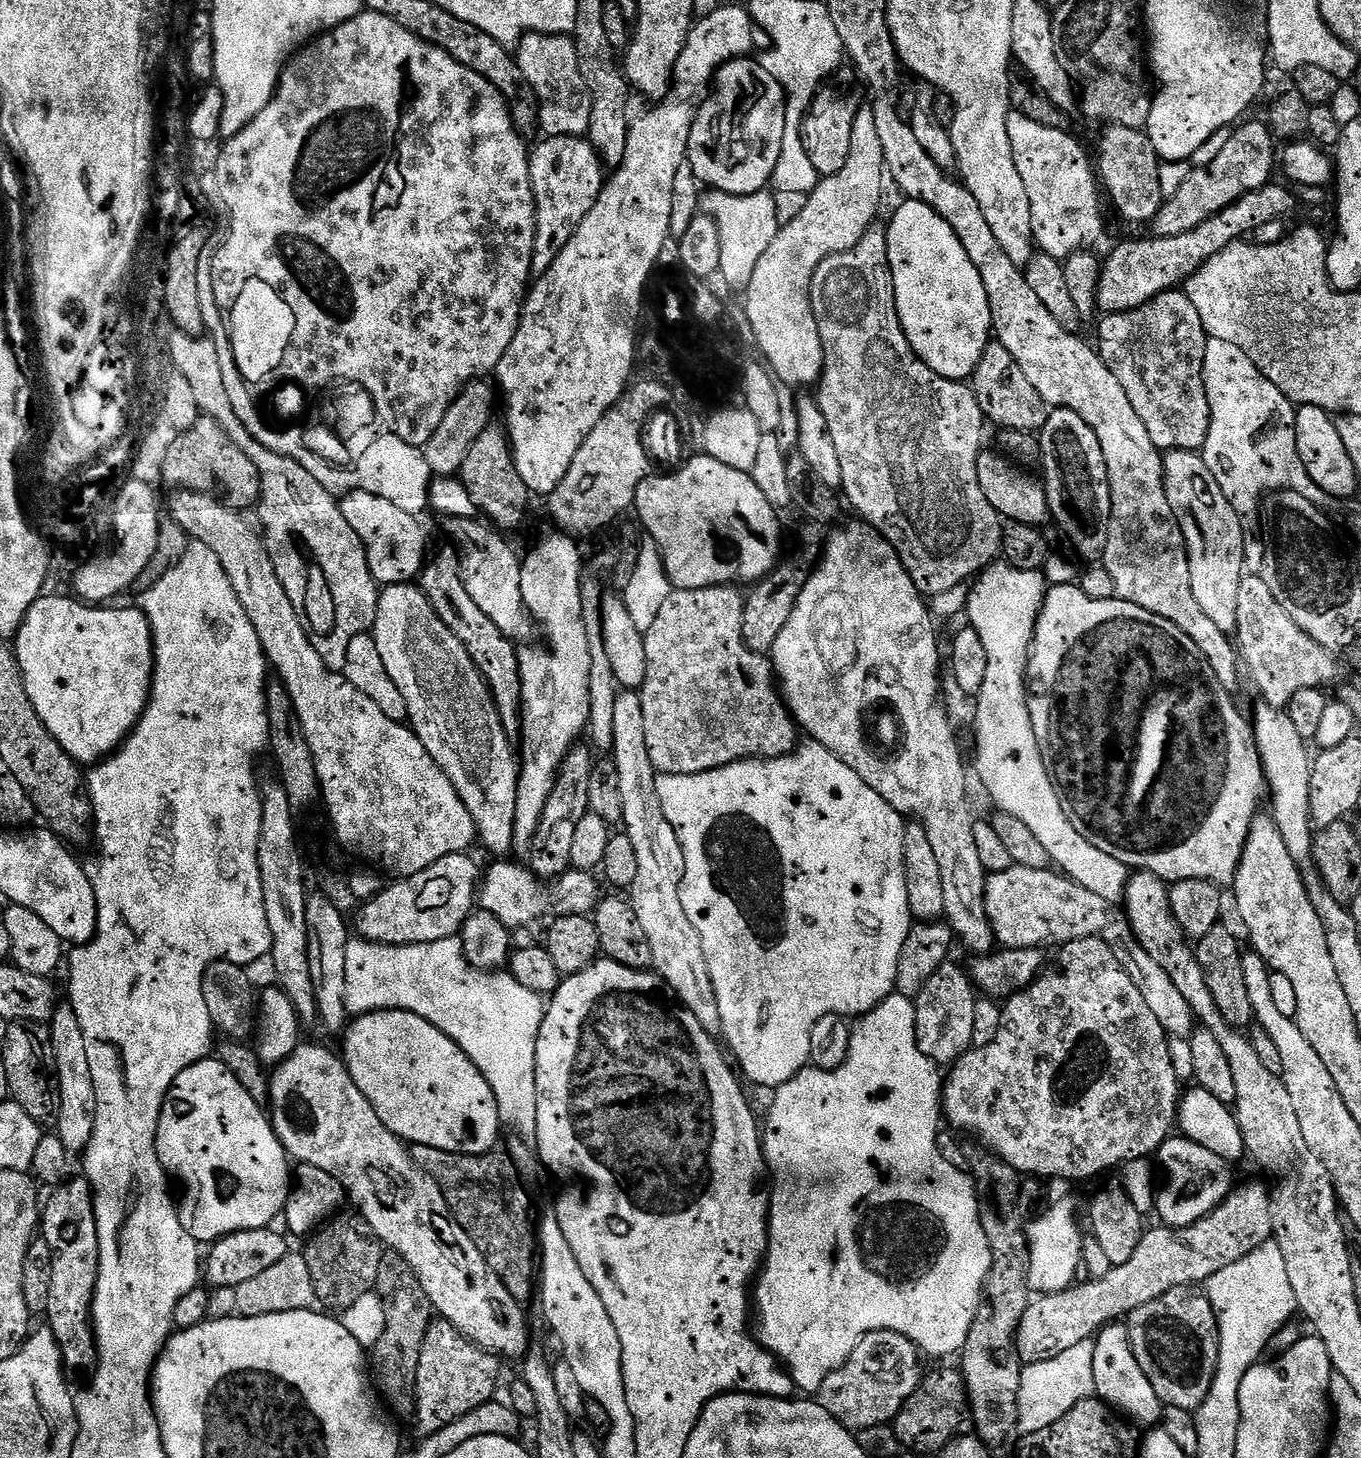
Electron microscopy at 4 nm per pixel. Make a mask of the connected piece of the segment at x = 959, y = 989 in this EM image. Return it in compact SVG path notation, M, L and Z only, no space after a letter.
M946 962L930 974L930 982L914 998L916 1006L916 1041L918 1050L938 1066L951 1066L973 1047L974 1006L978 999L969 973L953 962Z

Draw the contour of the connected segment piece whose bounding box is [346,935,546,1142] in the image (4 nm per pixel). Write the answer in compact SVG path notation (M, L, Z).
M459 935L434 940L432 942L422 942L421 944L375 944L372 940L352 938L349 939L348 945L346 946L346 1006L353 1017L361 1016L365 1012L377 1012L379 1009L397 1008L398 1010L406 1010L407 1012L418 1014L422 1018L426 1018L426 1022L438 1026L438 1030L445 1032L470 1058L470 1062L474 1062L474 1066L478 1066L482 1078L486 1078L486 1082L490 1082L490 1090L494 1090L494 1098L498 1102L501 1125L512 1125L513 1130L516 1131L513 1133L525 1142L535 1141L536 1127L538 1126L536 1043L538 1042L538 1030L542 1026L546 1011L546 1004L542 999L541 993L535 992L534 990L526 990L526 986L522 986L522 982L515 980L507 971L484 971L482 969L472 968L470 962L464 957L463 946Z

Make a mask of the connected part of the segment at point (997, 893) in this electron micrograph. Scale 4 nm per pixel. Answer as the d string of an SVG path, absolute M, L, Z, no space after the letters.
M1021 864L1006 868L1001 872L991 873L986 882L984 901L992 932L1004 948L1037 948L1045 946L1044 944L1063 946L1072 940L1081 940L1091 936L1106 942L1110 946L1110 950L1114 950L1114 958L1118 958L1122 970L1126 970L1126 974L1130 974L1130 982L1134 982L1134 986L1138 986L1138 991L1142 993L1142 999L1146 1001L1146 1006L1150 1006L1154 1018L1158 1018L1158 1022L1162 1022L1165 1032L1171 1037L1187 1038L1192 1035L1194 1017L1190 1010L1190 1002L1186 1002L1186 998L1182 998L1178 986L1174 986L1174 981L1166 975L1166 970L1162 970L1162 966L1158 966L1158 962L1154 962L1154 958L1150 958L1150 954L1146 954L1146 950L1142 950L1134 930L1128 925L1128 917L1113 901L1098 898L1098 894L1094 894L1094 890L1086 890L1086 886L1076 883L1075 880L1069 880L1059 871L1048 868L1030 870Z

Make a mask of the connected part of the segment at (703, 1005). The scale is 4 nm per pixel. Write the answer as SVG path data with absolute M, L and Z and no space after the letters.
M624 690L617 695L610 758L614 766L618 766L618 791L622 793L624 815L622 828L634 846L634 858L638 858L638 874L630 889L630 899L634 914L638 914L638 923L646 934L646 942L650 942L651 967L668 983L668 989L684 1008L690 1010L698 1022L702 1022L705 1030L719 1033L722 1014L718 1014L718 998L714 994L714 982L710 982L710 966L706 966L702 938L698 938L694 922L686 918L686 909L680 897L686 858L682 854L678 834L674 826L670 826L666 810L662 810L662 802L658 802L658 773L650 762L646 747L646 726L639 691Z

